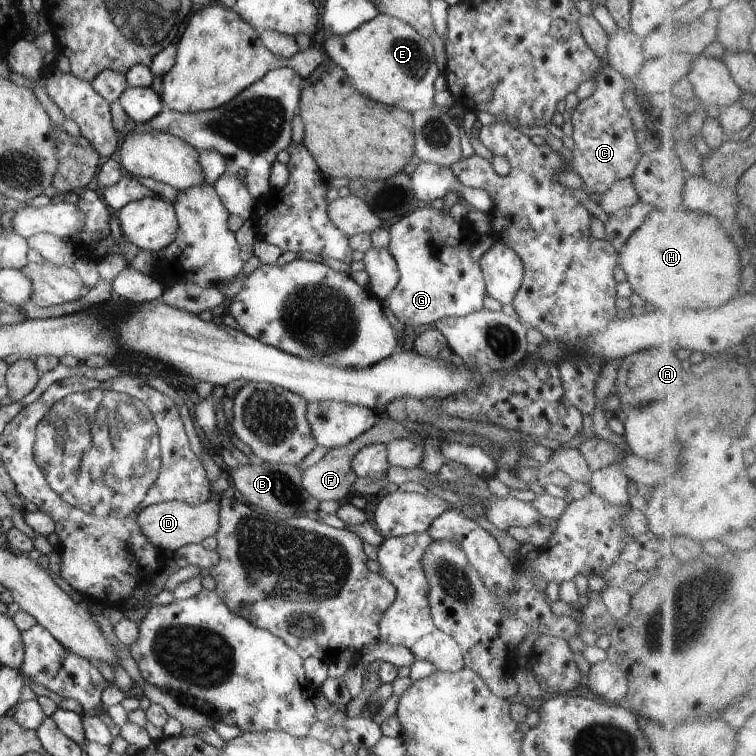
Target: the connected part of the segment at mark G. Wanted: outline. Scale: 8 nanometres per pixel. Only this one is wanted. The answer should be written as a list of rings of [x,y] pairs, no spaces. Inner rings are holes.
[[[422,203],[387,229],[390,236],[387,250],[396,260],[400,278],[398,285],[386,296],[384,306],[390,308],[400,324],[426,326],[447,317],[464,317],[492,305],[479,261],[471,257],[472,245],[477,236],[467,220],[458,223],[450,214],[444,214],[442,209],[436,210],[430,203]]]

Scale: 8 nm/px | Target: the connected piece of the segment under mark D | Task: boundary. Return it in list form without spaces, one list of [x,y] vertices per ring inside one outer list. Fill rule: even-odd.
[[[208,500],[203,504],[190,504],[178,501],[167,501],[144,508],[136,518],[142,534],[156,544],[162,551],[176,552],[191,543],[202,543],[206,538],[216,535],[220,528],[218,504]]]

